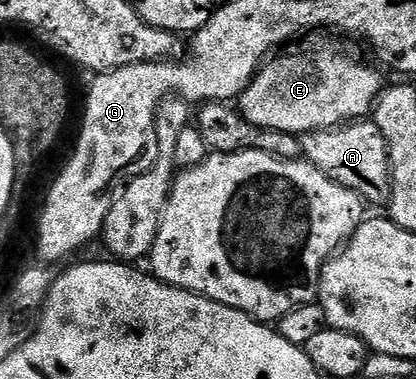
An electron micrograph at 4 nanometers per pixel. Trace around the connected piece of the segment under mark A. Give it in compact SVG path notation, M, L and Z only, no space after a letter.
M374 120L352 121L337 129L318 129L302 138L303 157L316 165L329 179L351 189L368 206L386 206L391 200L391 153L385 135Z

